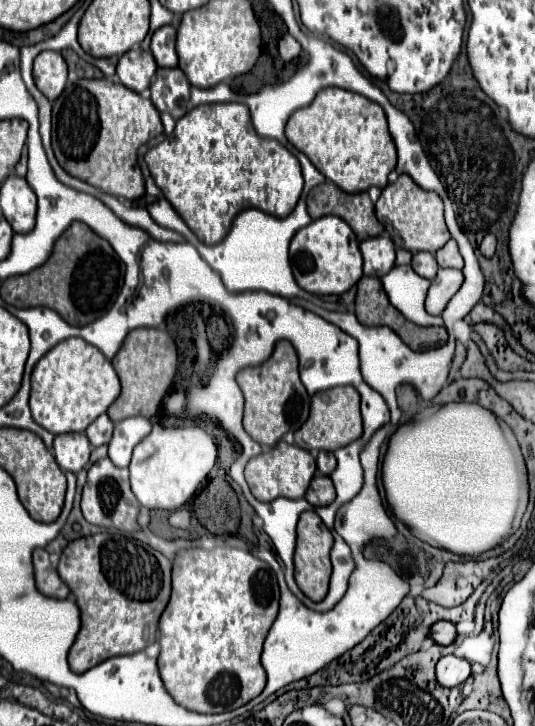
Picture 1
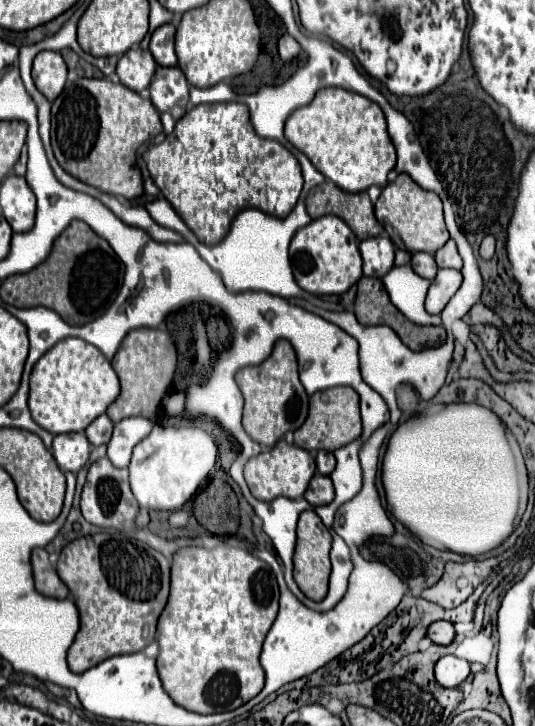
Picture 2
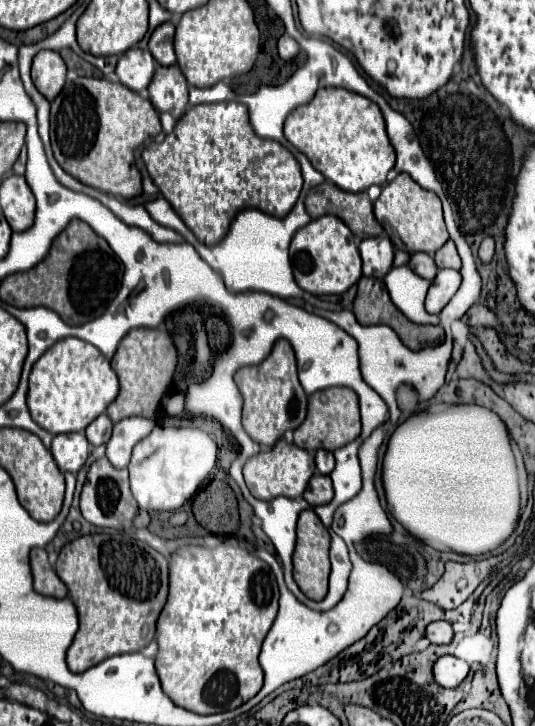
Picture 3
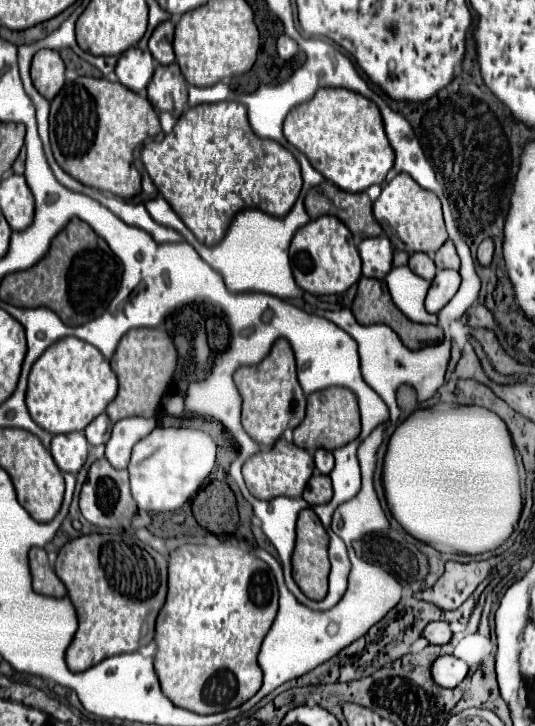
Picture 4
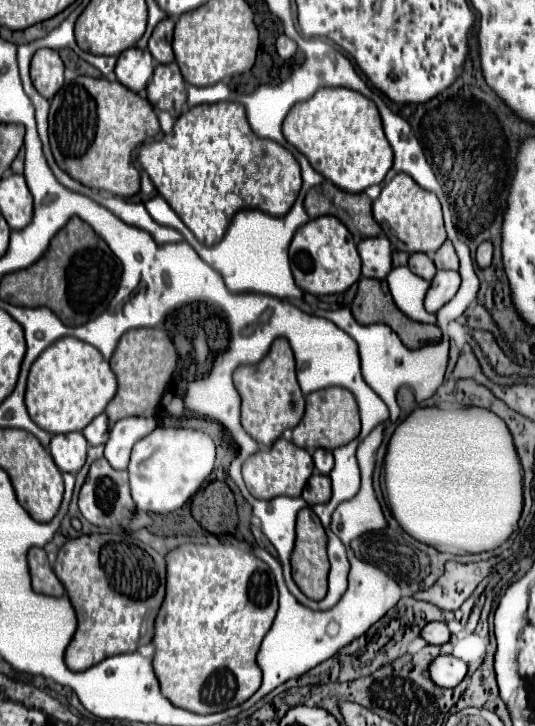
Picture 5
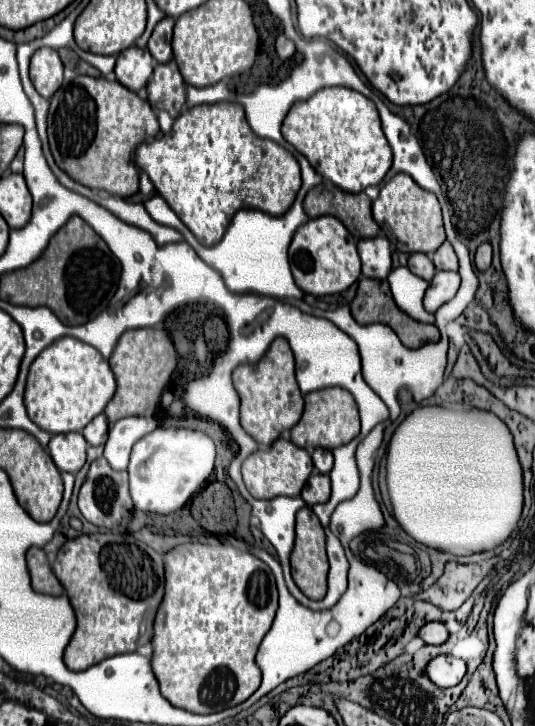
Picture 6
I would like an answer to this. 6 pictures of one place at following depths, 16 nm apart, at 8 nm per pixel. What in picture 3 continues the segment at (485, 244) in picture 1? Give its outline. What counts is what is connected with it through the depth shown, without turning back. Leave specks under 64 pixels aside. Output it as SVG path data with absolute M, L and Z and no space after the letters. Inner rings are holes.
M484 238L480 248L478 248L478 258L480 258L480 262L488 264L492 260L492 256L494 256L494 240L492 238Z

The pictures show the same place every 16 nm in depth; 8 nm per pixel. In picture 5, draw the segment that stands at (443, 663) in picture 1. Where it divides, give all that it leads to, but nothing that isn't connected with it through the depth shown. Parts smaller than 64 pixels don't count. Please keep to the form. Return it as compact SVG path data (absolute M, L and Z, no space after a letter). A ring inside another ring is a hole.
M438 656L430 662L428 674L440 688L454 688L466 676L466 662L454 656Z

